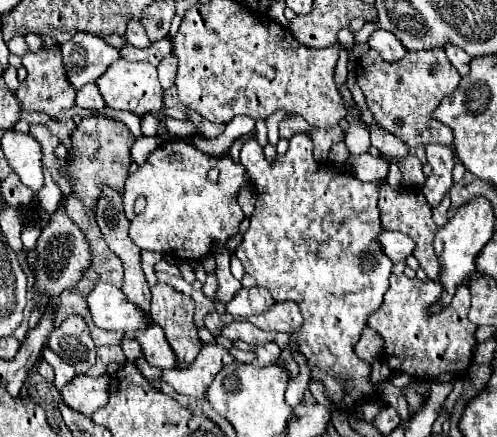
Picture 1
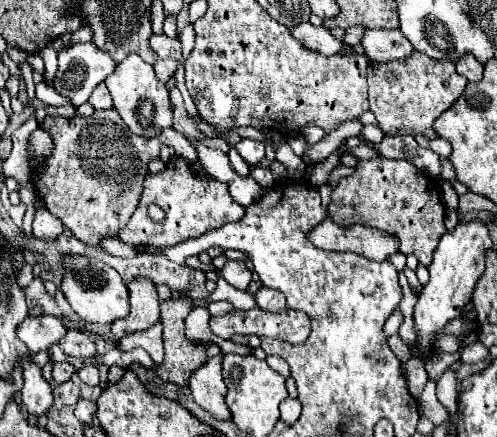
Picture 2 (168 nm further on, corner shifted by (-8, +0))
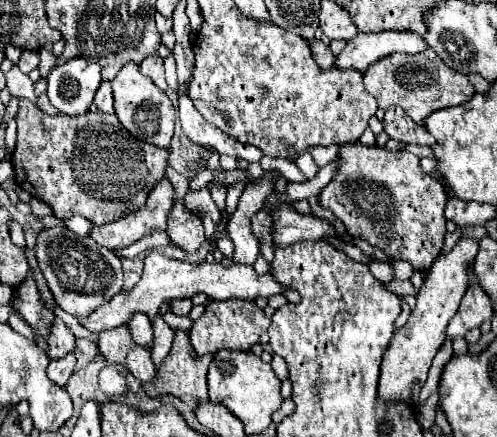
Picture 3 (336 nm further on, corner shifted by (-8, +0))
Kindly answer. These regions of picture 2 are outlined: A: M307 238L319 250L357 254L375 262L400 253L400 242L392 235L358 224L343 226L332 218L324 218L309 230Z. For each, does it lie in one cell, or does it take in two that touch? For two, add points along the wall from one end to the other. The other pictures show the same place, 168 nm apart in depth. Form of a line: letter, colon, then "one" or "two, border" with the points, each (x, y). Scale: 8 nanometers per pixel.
A: one

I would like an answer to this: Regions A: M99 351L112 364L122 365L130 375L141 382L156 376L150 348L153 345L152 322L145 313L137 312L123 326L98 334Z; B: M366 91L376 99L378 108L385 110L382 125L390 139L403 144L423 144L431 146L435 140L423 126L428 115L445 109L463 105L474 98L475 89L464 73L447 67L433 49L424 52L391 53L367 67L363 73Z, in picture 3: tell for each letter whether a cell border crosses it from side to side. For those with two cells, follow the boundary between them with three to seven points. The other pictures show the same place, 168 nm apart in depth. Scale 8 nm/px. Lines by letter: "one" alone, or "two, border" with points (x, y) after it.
A: two, border (124, 325), (127, 327), (131, 338), (148, 350)
B: two, border (385, 110), (392, 105), (399, 106), (418, 124), (422, 125)

